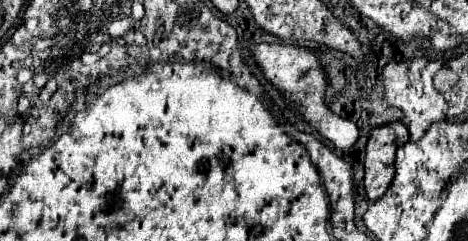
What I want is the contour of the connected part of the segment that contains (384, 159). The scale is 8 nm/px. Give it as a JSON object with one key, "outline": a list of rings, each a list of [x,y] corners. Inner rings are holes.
{"outline":[[[388,123],[372,131],[364,159],[364,189],[370,201],[380,199],[390,187],[390,181],[394,179],[394,153],[408,139],[410,137],[404,123]]]}

